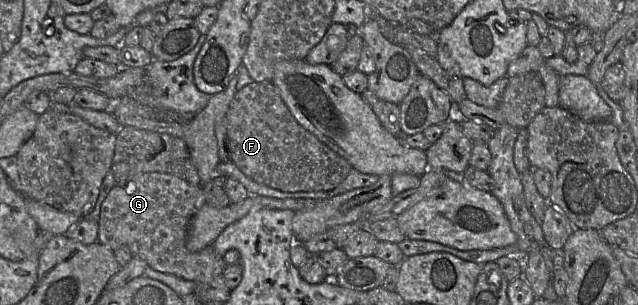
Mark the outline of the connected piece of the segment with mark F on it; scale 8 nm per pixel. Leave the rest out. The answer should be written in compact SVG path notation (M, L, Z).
M252 82L239 89L225 116L230 160L249 178L285 192L328 191L353 169L342 156L303 128L272 82Z

